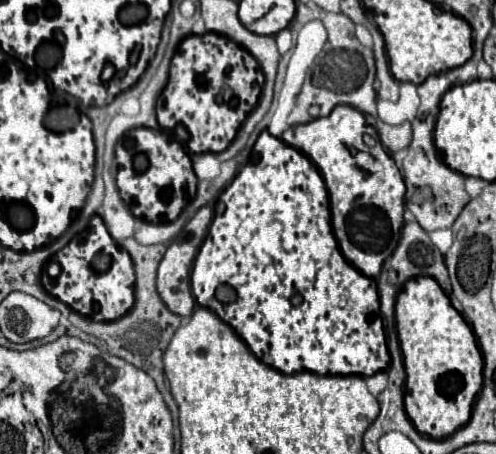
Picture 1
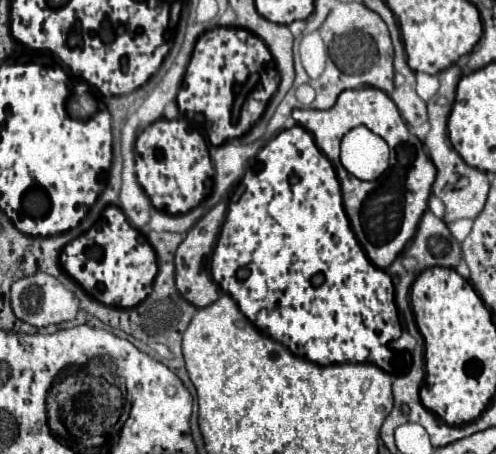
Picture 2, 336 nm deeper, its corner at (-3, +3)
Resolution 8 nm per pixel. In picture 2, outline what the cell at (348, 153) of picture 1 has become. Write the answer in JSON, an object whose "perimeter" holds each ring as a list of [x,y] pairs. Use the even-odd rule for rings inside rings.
{"perimeter":[[[378,88],[344,90],[332,108],[294,110],[292,118],[296,120],[296,124],[300,124],[314,136],[316,146],[332,162],[336,176],[340,180],[344,210],[354,230],[354,236],[362,250],[366,252],[366,256],[372,260],[372,264],[386,270],[404,250],[404,246],[412,240],[416,226],[422,214],[426,212],[426,202],[430,196],[432,182],[436,178],[436,168],[430,162],[424,144],[408,130],[396,104]],[[360,124],[376,132],[390,146],[390,168],[376,182],[362,182],[358,178],[352,178],[352,174],[348,174],[340,164],[336,164],[342,136]]]}

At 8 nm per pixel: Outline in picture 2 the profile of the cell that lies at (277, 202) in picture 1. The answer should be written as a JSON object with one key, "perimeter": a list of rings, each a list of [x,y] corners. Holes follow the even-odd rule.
{"perimeter":[[[294,126],[290,130],[282,130],[276,138],[272,138],[260,152],[258,156],[250,162],[244,178],[242,178],[246,190],[244,194],[240,196],[240,200],[236,204],[230,204],[228,206],[228,214],[226,214],[226,220],[222,224],[222,232],[218,236],[218,244],[214,248],[214,254],[212,254],[212,278],[214,282],[226,292],[230,294],[238,308],[242,310],[242,314],[264,334],[276,338],[276,342],[282,342],[292,354],[296,352],[298,358],[304,358],[304,360],[310,360],[310,362],[316,362],[320,366],[330,366],[330,364],[342,364],[342,362],[368,362],[368,364],[376,364],[378,368],[386,370],[388,374],[392,376],[400,376],[400,374],[406,374],[408,372],[408,366],[412,366],[412,356],[410,352],[406,350],[400,350],[400,352],[394,352],[390,350],[390,342],[392,340],[398,340],[400,334],[402,334],[402,328],[400,328],[400,322],[396,318],[396,304],[394,304],[394,286],[392,286],[392,280],[390,276],[372,266],[372,262],[368,262],[366,254],[360,250],[356,238],[354,238],[354,232],[350,228],[350,222],[346,218],[346,212],[344,212],[344,206],[342,206],[342,194],[340,194],[340,184],[338,184],[338,178],[336,178],[336,172],[332,168],[332,164],[328,162],[328,158],[316,148],[314,144],[314,138],[310,132],[306,132],[302,126]],[[290,176],[296,176],[298,180],[294,184],[290,184]]]}

